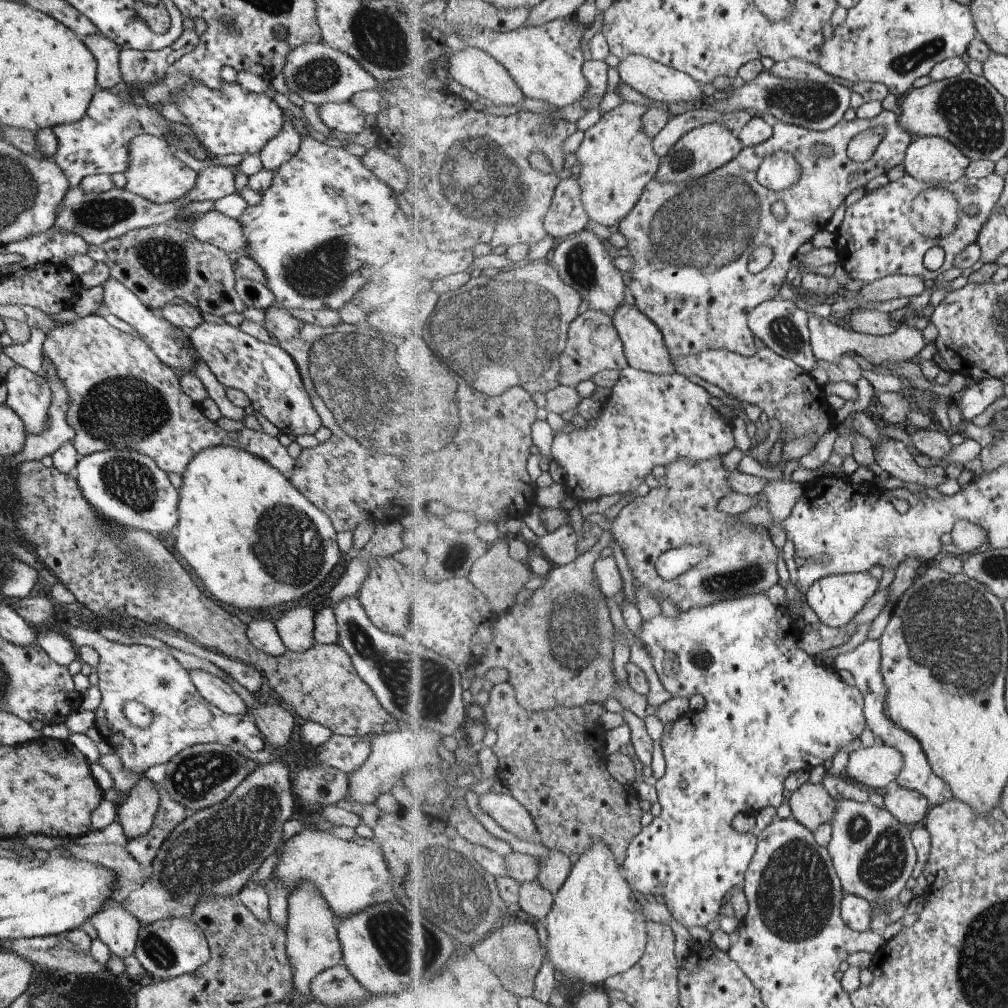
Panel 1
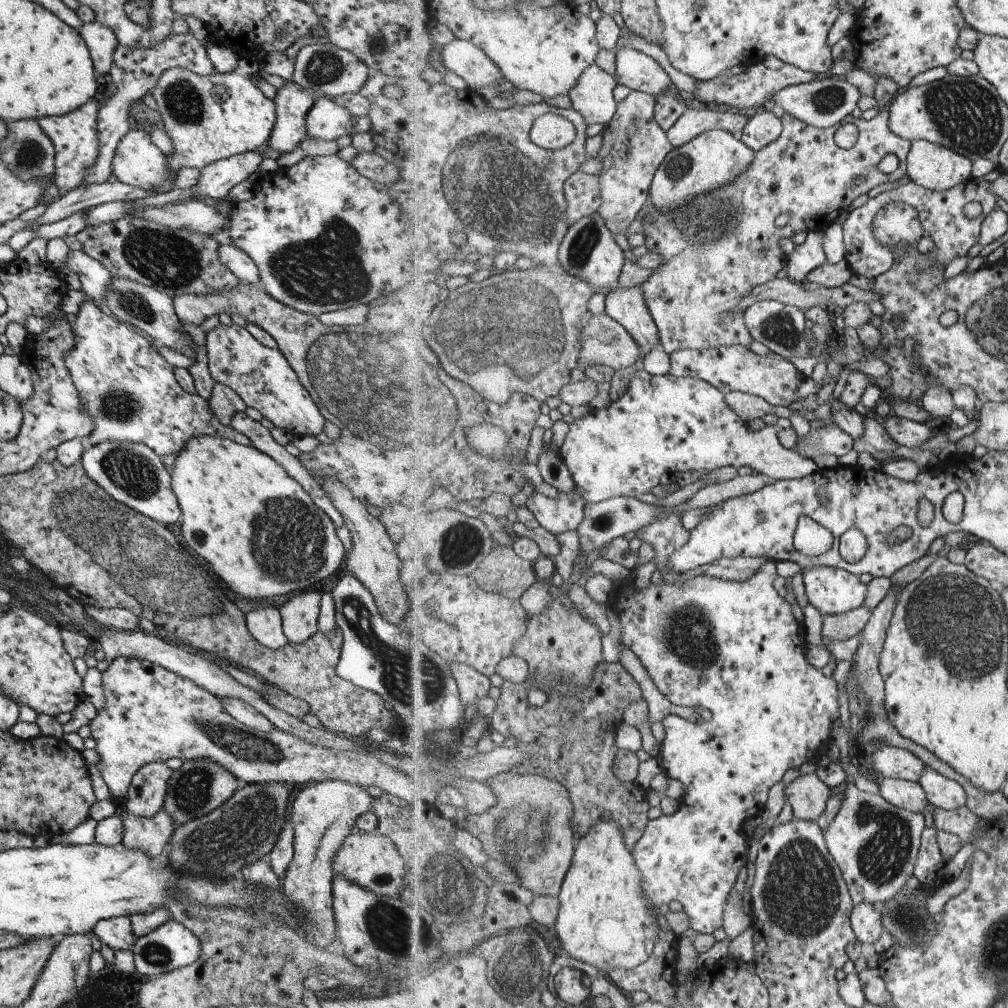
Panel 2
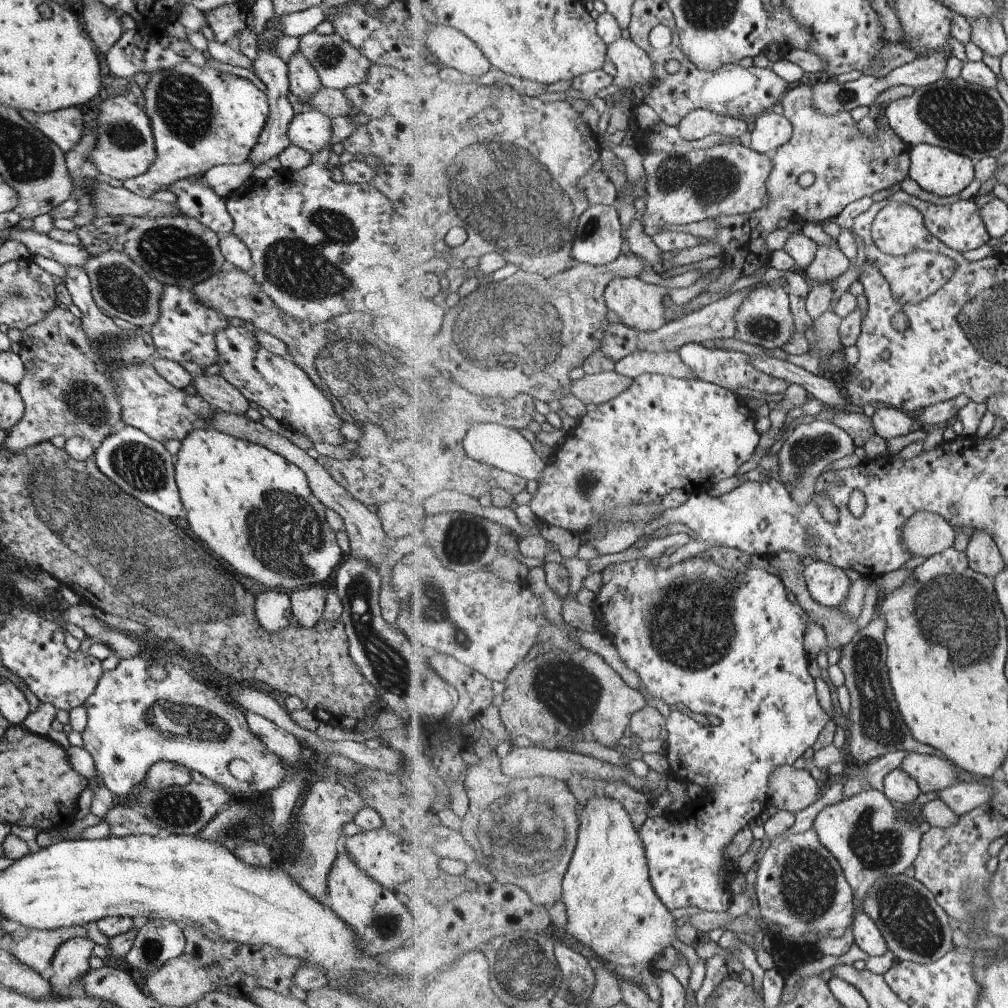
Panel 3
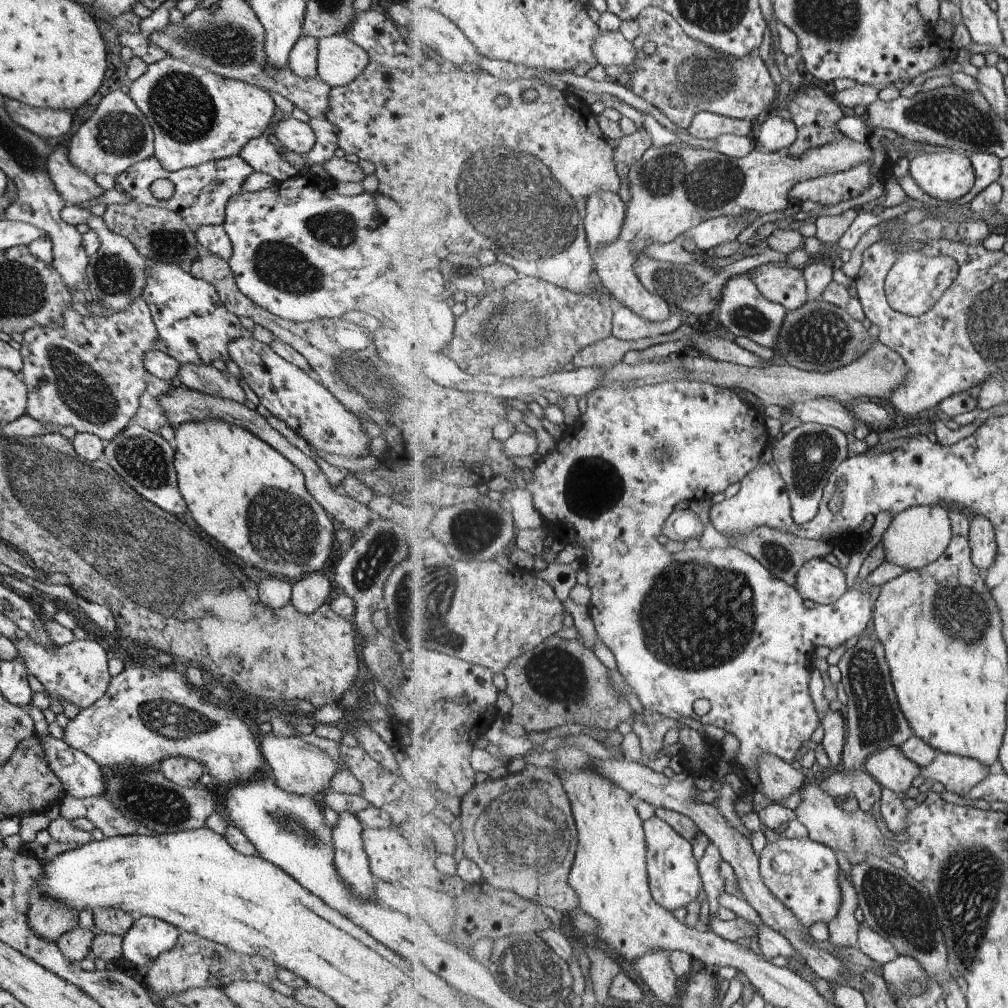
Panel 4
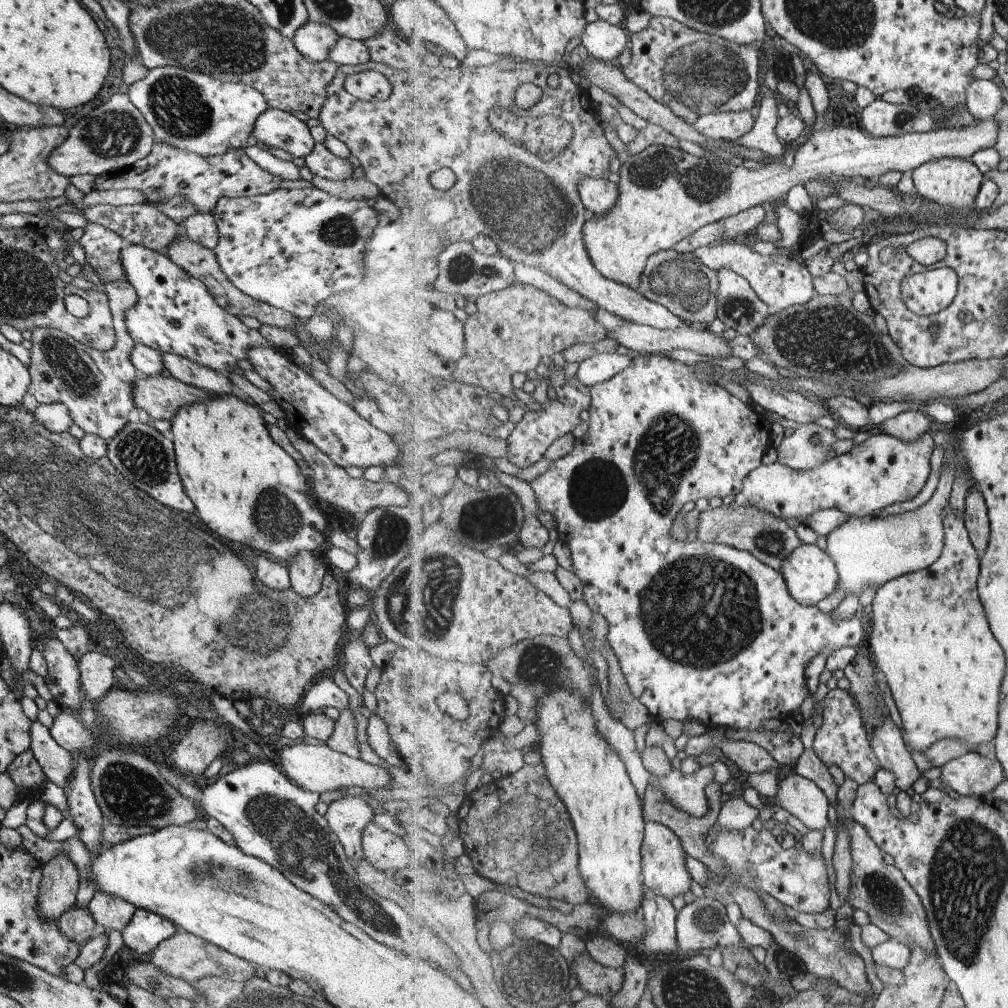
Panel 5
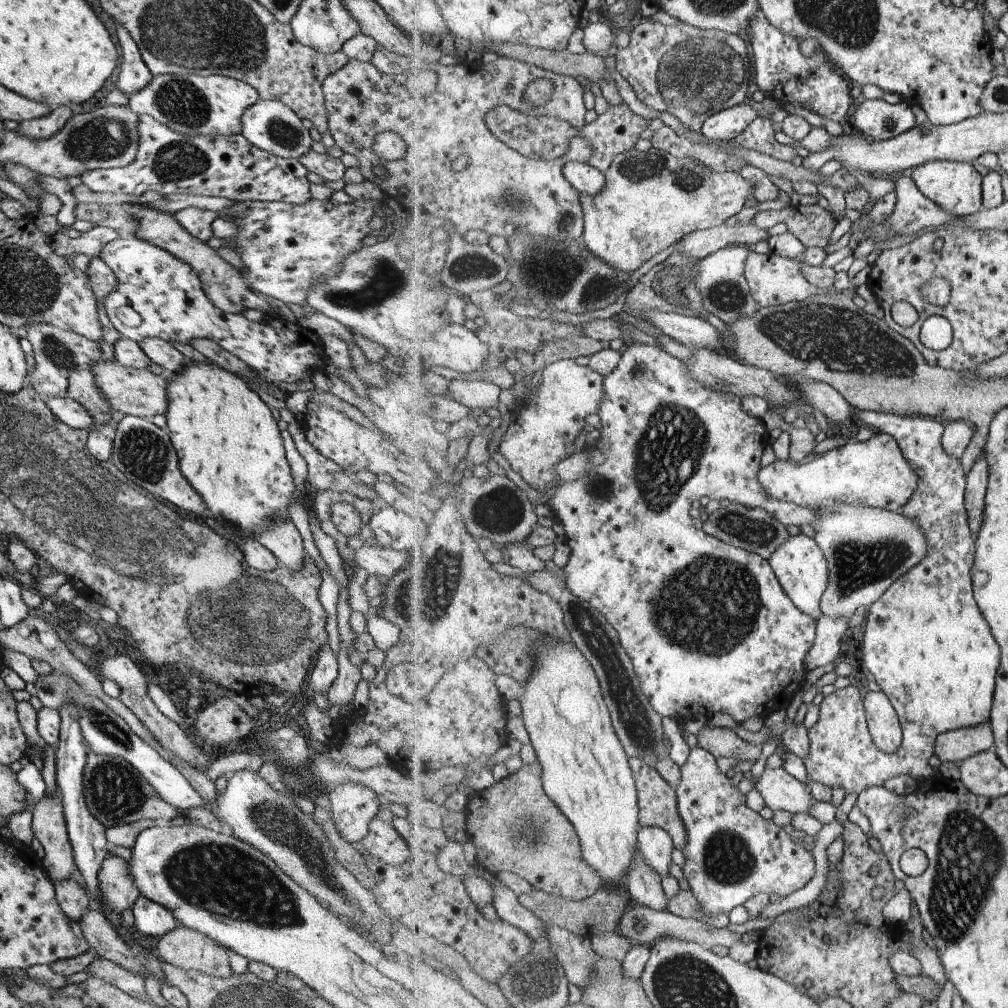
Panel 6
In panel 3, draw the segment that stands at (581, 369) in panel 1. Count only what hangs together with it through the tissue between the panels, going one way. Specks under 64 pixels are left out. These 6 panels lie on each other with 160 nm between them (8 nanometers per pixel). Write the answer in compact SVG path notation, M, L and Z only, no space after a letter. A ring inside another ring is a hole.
M747 289L737 291L727 298L711 303L691 315L687 315L677 321L668 322L665 326L654 331L642 331L625 325L623 322L612 324L602 342L601 350L618 362L634 352L649 351L660 353L674 349L678 350L689 343L701 343L709 346L713 343L713 340L719 340L719 338L734 338L738 329L736 312L749 293L750 290Z

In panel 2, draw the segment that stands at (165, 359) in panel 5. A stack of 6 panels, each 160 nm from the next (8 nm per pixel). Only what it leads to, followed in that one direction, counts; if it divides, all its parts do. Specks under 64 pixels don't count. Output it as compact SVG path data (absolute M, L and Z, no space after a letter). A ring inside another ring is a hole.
M215 382L207 402L223 427L229 426L233 414L243 413L246 408L246 404L232 388Z

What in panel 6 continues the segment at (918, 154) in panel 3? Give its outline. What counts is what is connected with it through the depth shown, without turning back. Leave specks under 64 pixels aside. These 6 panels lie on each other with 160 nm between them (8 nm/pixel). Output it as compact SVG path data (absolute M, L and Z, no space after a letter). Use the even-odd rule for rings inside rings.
M935 161L916 167L911 177L925 197L939 204L945 213L952 213L961 218L982 210L984 177L970 163Z

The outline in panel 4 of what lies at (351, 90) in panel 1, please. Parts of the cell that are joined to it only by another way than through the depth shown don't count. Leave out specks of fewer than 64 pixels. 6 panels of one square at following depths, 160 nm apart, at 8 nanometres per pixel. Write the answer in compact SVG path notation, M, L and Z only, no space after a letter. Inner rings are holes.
M343 34L317 39L316 76L330 87L347 84L368 61L368 54Z

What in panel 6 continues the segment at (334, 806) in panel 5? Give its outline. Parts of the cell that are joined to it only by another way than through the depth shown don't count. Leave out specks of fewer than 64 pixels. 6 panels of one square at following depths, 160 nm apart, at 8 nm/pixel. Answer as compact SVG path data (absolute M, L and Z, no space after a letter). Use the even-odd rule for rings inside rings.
M351 782L327 791L331 822L345 842L353 843L363 839L369 822L382 807L377 799L369 788Z

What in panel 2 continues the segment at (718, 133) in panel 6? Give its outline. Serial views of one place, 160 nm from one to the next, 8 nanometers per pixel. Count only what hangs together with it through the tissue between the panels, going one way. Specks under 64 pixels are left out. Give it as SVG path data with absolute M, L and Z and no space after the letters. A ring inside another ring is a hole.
M688 109L679 120L667 132L668 137L676 148L686 145L700 134L723 130L733 134L742 134L750 119L733 112L721 112L721 110Z

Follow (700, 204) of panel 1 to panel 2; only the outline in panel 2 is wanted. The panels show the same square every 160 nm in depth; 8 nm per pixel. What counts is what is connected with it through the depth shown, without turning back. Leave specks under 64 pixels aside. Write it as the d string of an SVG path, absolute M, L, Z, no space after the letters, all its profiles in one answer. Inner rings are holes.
M890 109L887 111L878 111L878 113L869 120L865 120L865 118L862 117L854 118L852 115L849 115L839 124L826 129L799 120L787 112L781 117L784 124L782 135L775 142L769 144L769 146L762 148L760 151L756 151L756 157L753 164L728 187L723 187L719 191L712 191L703 197L698 197L690 205L683 205L683 208L677 212L659 212L652 202L649 201L648 212L650 216L648 220L645 219L642 221L643 234L646 236L646 244L650 247L651 252L660 253L665 257L665 260L663 261L663 265L659 266L649 277L649 280L647 280L642 286L644 288L644 296L646 297L648 307L650 308L651 314L654 316L655 322L658 324L661 348L664 348L669 354L683 349L710 349L733 345L744 347L751 346L751 342L753 342L754 338L744 320L745 311L743 313L737 313L736 308L738 307L738 304L742 302L742 298L749 295L755 287L775 279L775 276L777 276L781 270L786 268L787 257L783 254L783 250L781 250L781 240L783 240L783 238L790 238L795 232L801 232L801 230L804 230L805 232L825 232L836 221L836 218L839 218L841 212L847 211L847 208L853 204L855 198L859 198L861 194L866 194L869 190L873 190L875 186L879 186L881 183L887 184L887 182L895 182L895 180L899 180L899 178L903 178L903 176L908 176L908 156L910 154L912 142L903 137L898 137L891 130ZM847 122L857 124L861 131L861 134L859 134L859 142L850 149L844 149L837 146L835 140L837 130L839 130L843 124L847 124ZM887 154L894 154L898 157L899 166L892 173L883 174L883 172L879 170L879 164L881 164L881 160L883 160ZM783 212L787 212L790 219L786 225L779 227L779 224L777 224L777 218L779 218L779 214L783 214Z

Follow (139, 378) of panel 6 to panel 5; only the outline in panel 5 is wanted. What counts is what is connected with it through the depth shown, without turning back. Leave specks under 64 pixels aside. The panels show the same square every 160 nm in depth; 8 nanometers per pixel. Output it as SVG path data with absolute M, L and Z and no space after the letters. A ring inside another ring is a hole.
M161 373L135 379L130 390L134 406L137 410L146 412L152 421L157 419L169 421L174 412L184 404L206 401L214 397Z

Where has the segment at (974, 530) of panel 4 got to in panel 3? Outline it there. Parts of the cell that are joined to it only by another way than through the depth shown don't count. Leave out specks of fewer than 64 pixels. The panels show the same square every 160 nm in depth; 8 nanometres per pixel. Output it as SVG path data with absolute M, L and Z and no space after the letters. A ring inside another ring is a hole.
M977 530L970 538L969 546L965 551L971 568L978 573L995 578L1005 570L1001 549L988 532Z

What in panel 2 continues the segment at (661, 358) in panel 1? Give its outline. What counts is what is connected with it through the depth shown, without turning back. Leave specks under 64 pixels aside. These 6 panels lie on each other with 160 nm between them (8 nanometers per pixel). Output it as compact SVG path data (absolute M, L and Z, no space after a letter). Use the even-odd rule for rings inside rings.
M618 286L605 292L605 312L618 320L640 344L642 358L638 364L643 368L643 358L661 347L658 324L648 307L643 286Z

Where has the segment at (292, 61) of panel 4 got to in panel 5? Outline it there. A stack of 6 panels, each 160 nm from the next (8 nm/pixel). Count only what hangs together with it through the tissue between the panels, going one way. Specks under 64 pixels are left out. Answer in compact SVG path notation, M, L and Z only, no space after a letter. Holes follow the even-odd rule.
M307 19L292 36L293 44L305 59L318 63L328 58L330 48L340 36L323 23Z

